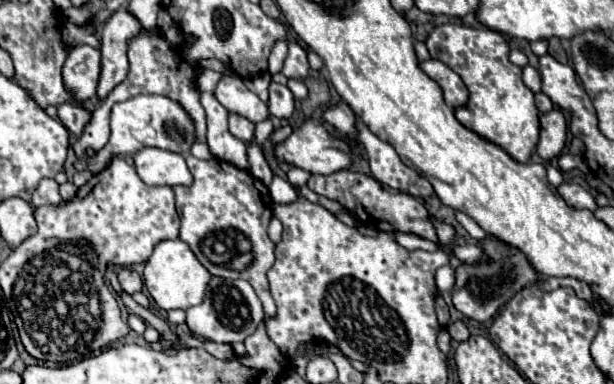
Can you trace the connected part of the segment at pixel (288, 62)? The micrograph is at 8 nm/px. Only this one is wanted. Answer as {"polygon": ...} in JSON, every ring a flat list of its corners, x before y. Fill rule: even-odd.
{"polygon":[[289,42,289,54,285,58,283,70,287,78,305,78,309,74,309,60,307,50,299,42]]}

